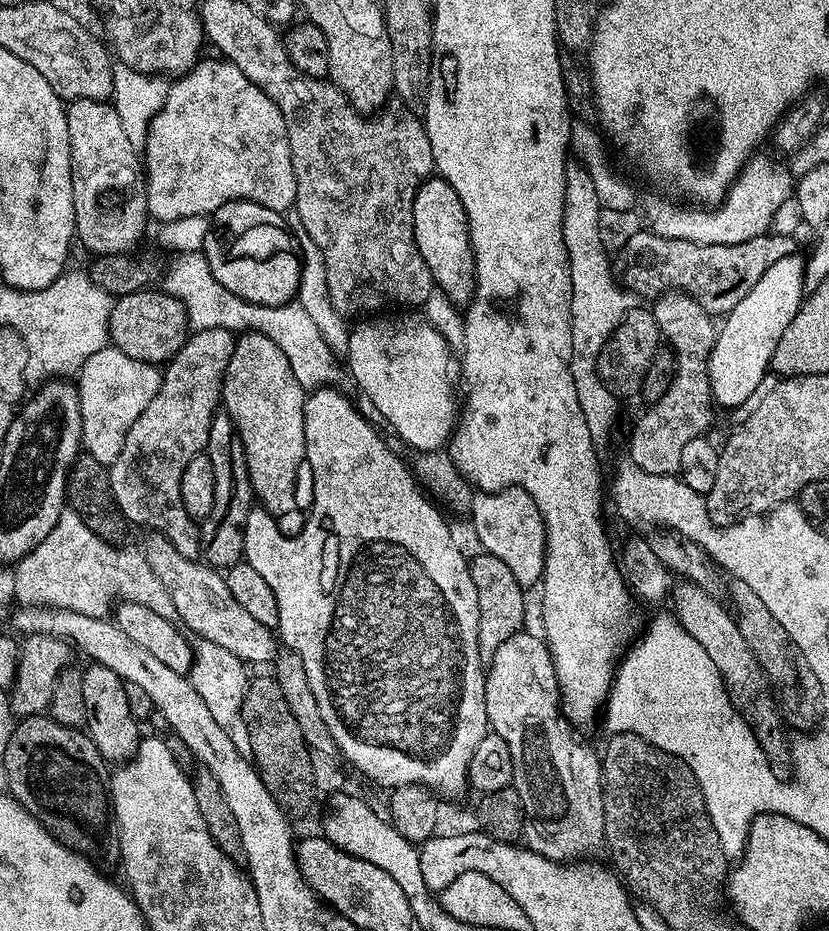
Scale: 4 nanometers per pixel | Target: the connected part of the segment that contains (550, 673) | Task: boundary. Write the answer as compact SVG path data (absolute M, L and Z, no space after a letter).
M521 630L515 632L502 646L498 646L498 650L496 650L490 658L490 663L487 665L484 678L484 697L486 698L488 722L491 731L496 732L502 738L506 738L506 746L510 746L510 758L514 762L512 787L515 788L517 794L520 795L520 801L524 807L527 847L531 848L533 852L538 853L539 856L546 857L547 860L576 862L581 858L595 857L592 855L594 855L599 848L603 849L606 844L604 838L604 773L602 771L602 756L599 751L595 752L590 745L583 744L583 742L576 737L577 729L573 727L568 717L564 714L560 683L556 677L556 667L552 661L552 655L550 654L548 645L544 643L543 639L541 639L537 633L535 636L534 633L528 631L529 630Z

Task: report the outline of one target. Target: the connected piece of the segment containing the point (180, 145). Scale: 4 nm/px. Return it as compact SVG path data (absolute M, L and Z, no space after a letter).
M201 59L192 69L183 73L177 79L180 81L177 84L173 83L169 87L165 104L158 110L148 126L147 140L142 147L142 160L146 165L146 184L148 180L146 203L149 213L153 217L156 215L160 222L186 218L188 215L207 217L209 214L217 212L222 205L231 200L249 200L281 214L287 213L295 205L296 179L294 178L294 166L292 165L292 155L290 154L290 142L286 134L286 122L282 118L278 106L257 84L252 84L250 78L246 78L246 74L242 74L242 70L238 70L238 66L234 66L231 60L215 59Z

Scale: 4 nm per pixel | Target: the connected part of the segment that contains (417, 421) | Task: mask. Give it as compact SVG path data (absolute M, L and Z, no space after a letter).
M376 314L371 318L364 318L357 328L353 327L348 334L348 351L346 353L346 368L352 371L352 376L356 379L358 387L364 391L364 396L388 419L388 424L409 444L412 448L418 449L421 453L435 453L437 450L443 449L445 445L451 441L458 427L458 408L456 412L456 396L452 393L452 380L448 377L448 352L450 346L442 338L442 334L428 320L424 319L420 314L404 314L408 316L384 316L388 314Z

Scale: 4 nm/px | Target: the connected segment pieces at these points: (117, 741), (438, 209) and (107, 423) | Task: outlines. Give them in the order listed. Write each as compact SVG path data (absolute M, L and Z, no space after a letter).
M92 662L82 672L82 702L86 702L86 731L88 737L96 743L96 749L105 762L123 762L132 759L136 747L140 745L138 734L139 721L130 710L130 701L126 698L124 681L106 666Z
M433 174L420 184L414 194L412 211L414 238L435 287L444 292L457 306L467 306L476 295L476 263L472 243L468 237L468 219L462 198L438 174Z
M105 346L102 350L98 350L98 354L90 354L90 358L86 358L86 362L78 369L79 376L83 451L93 456L98 463L111 466L126 442L130 426L138 422L138 414L142 414L142 410L146 410L146 406L150 406L150 402L158 394L162 379L161 369L157 365L130 358L130 354L122 354L122 350Z

